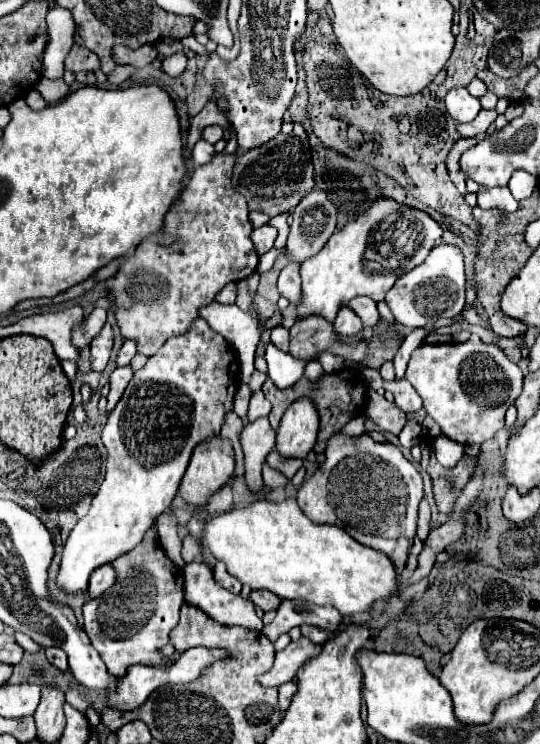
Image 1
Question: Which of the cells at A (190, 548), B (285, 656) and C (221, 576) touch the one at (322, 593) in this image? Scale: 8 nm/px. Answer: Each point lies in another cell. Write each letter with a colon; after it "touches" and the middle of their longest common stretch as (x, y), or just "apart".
A: touches (197, 541)
B: apart
C: touches (229, 573)

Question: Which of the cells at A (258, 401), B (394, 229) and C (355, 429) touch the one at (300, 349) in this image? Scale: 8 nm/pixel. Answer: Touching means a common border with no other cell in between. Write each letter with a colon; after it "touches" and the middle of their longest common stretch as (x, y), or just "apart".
A: apart
B: touches (319, 314)
C: apart

